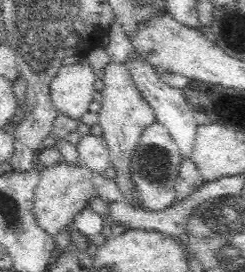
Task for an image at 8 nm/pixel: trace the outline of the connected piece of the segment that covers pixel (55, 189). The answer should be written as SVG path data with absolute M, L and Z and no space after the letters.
M61 160L49 167L39 167L39 181L33 197L33 216L40 229L54 239L59 239L63 228L74 222L85 207L85 203L96 197L97 187L91 182L92 170L83 164L74 166Z

